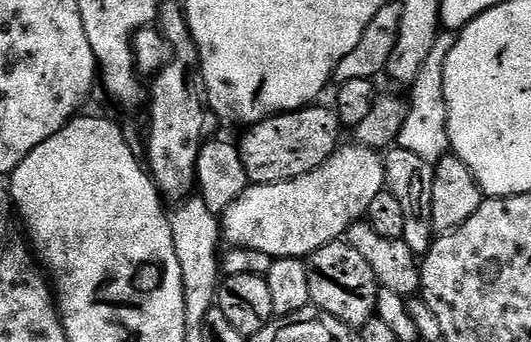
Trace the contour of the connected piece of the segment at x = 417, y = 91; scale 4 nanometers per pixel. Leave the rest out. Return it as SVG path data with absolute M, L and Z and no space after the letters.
M439 32L436 47L432 47L432 52L428 55L424 67L420 67L420 75L414 80L414 84L409 86L408 119L404 119L404 127L396 142L397 148L412 151L412 155L420 155L420 159L431 163L437 163L451 152L448 135L448 107L444 99L444 63L452 51L455 40L453 32Z

